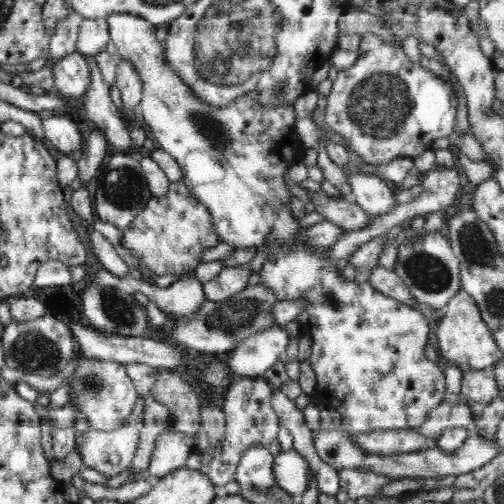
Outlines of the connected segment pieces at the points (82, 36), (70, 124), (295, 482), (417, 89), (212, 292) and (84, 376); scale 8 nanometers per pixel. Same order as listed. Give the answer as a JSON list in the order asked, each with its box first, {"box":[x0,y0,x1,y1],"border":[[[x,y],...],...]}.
[{"box":[76,19,109,57],"border":[[[86,19],[79,29],[76,51],[86,56],[95,57],[107,48],[109,36],[109,25],[106,19]]]},{"box":[42,116,85,155],"border":[[[50,116],[42,120],[45,139],[65,155],[83,148],[85,140],[77,125],[68,116]]]},{"box":[274,449,311,495],"border":[[[294,449],[280,451],[274,458],[275,480],[279,487],[290,495],[304,495],[311,480],[309,463]]]},{"box":[325,33,458,165],"border":[[[372,33],[362,35],[360,50],[356,62],[338,72],[327,96],[325,122],[330,127],[330,133],[342,136],[346,146],[371,165],[384,165],[396,158],[414,159],[428,149],[432,150],[434,140],[448,138],[454,133],[458,99],[450,83],[428,72],[420,64],[414,64],[404,54],[402,46],[395,48],[394,44]]]},{"box":[203,264,251,302],"border":[[[249,264],[237,265],[236,267],[224,267],[222,272],[212,280],[203,284],[203,289],[208,301],[220,302],[230,298],[232,294],[246,288],[248,278],[251,276]]]},{"box":[67,356,139,431],"border":[[[85,356],[76,359],[78,366],[70,375],[72,381],[67,405],[73,406],[75,412],[86,415],[92,429],[110,431],[124,426],[139,396],[126,367],[118,362],[104,363],[103,360]]]}]

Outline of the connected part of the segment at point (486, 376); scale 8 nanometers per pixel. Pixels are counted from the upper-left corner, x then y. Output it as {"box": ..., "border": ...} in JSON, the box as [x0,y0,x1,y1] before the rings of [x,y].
{"box":[461,367,500,424],"border":[[[494,367],[463,371],[461,398],[474,411],[474,424],[479,416],[482,416],[481,410],[484,410],[485,406],[488,406],[492,400],[498,397],[498,394],[500,391],[496,385]]]}

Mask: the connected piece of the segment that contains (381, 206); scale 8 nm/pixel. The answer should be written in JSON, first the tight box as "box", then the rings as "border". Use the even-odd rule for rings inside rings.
{"box":[346,170,396,215],"border":[[[356,170],[351,174],[346,173],[346,179],[352,187],[354,201],[369,215],[386,214],[396,206],[395,192],[384,178],[362,174]]]}

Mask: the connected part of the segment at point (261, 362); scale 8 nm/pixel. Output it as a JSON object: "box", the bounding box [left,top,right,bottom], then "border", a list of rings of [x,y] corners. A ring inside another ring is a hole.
{"box":[219,326,290,377],"border":[[[282,326],[255,332],[251,337],[238,343],[236,348],[219,353],[234,374],[263,377],[264,372],[285,356],[290,335]]]}

